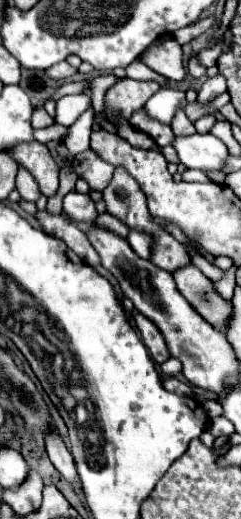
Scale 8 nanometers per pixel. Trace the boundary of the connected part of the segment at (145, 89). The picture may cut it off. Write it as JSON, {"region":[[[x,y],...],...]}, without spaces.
{"region":[[[120,79],[116,81],[108,93],[106,93],[106,105],[108,111],[106,115],[96,115],[100,121],[112,121],[116,115],[122,115],[130,119],[134,109],[142,107],[156,91],[160,85],[156,81],[134,81],[134,79]]]}

